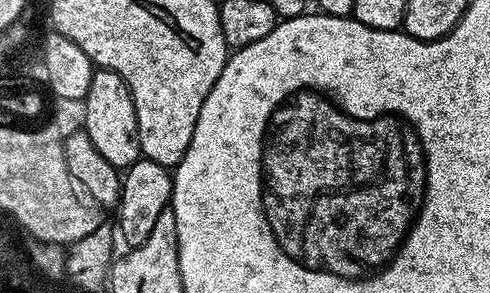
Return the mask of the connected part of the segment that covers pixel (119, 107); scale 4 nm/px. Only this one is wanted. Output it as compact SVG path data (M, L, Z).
M105 68L93 71L83 101L85 104L83 130L88 133L91 142L103 158L119 170L126 170L135 160L141 159L140 142L136 139L136 111L124 79Z

